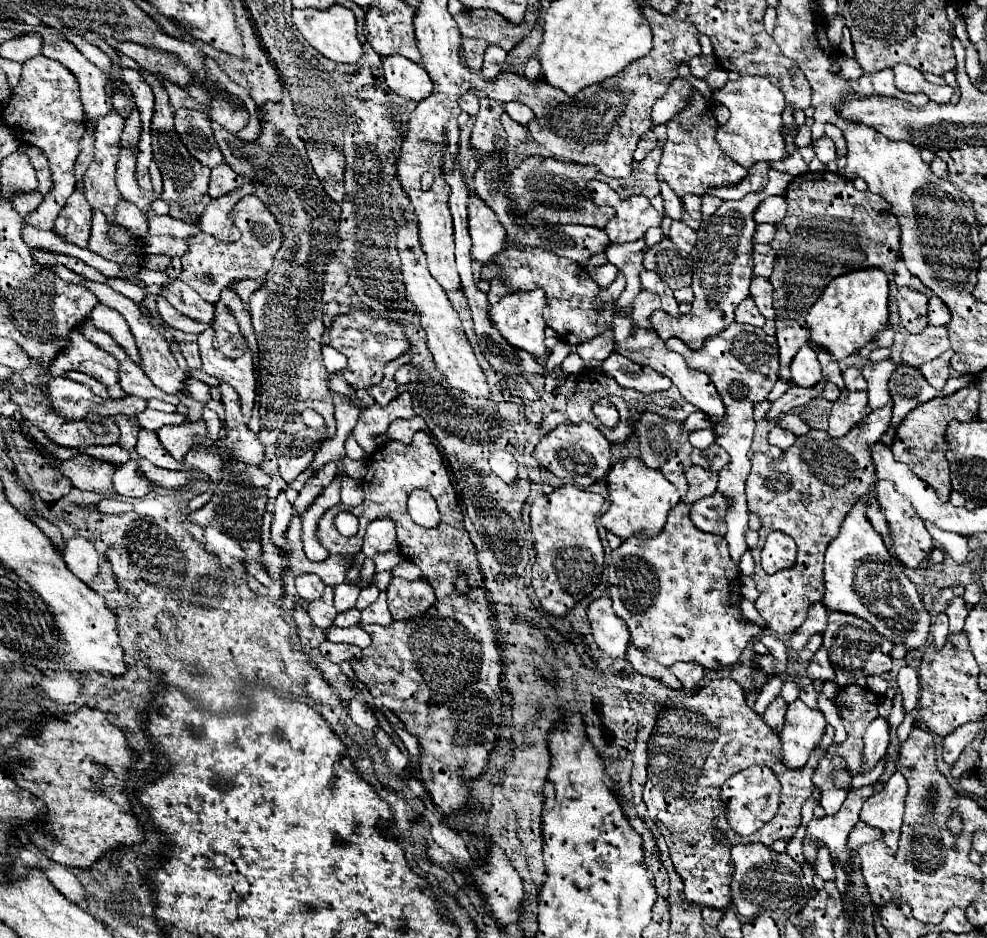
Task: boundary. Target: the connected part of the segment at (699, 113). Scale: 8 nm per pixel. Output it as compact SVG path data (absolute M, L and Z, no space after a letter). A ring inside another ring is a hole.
M690 90L688 104L666 124L668 138L662 146L662 160L658 166L658 180L666 180L670 188L682 198L686 194L706 194L710 186L726 186L740 182L748 170L732 158L728 158L718 146L716 146L716 118L714 118L714 106L710 100L702 96L700 90ZM684 128L688 128L688 134L684 134Z

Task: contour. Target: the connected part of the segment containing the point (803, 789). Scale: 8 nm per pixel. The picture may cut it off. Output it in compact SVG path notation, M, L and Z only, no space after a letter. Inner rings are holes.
M712 680L708 682L700 692L694 696L670 696L666 700L666 708L660 712L660 718L652 730L652 736L648 740L648 780L644 786L644 802L648 808L648 816L656 822L660 834L664 836L668 848L670 848L670 858L674 862L676 872L682 876L684 882L690 882L690 888L704 888L704 900L706 904L720 904L720 910L726 910L732 904L730 898L730 880L734 874L734 866L730 860L730 846L734 844L744 844L744 842L762 842L764 846L772 846L774 840L788 840L796 834L800 826L800 808L802 804L810 798L812 794L812 776L818 764L818 758L826 752L824 746L830 746L834 738L834 728L826 725L826 731L822 742L818 744L816 752L816 762L806 762L802 768L788 768L782 762L782 742L776 730L772 730L762 714L756 714L750 704L746 702L744 688L736 684L734 680ZM752 764L764 764L772 768L772 772L778 776L782 784L782 796L780 796L780 808L778 814L764 824L756 834L752 836L738 836L730 826L726 826L726 814L724 814L724 802L720 800L720 790L722 784L738 770L748 768ZM712 826L720 826L724 834L728 836L728 842L716 844L712 838Z

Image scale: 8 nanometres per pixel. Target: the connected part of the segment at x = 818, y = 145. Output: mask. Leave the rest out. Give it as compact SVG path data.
M822 136L820 140L814 142L814 150L816 150L816 156L820 158L820 162L824 162L824 164L836 160L836 146L834 146L834 142L832 142L830 138L826 138L826 136Z

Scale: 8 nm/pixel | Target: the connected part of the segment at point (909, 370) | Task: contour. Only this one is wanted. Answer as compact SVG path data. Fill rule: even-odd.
M898 364L896 370L892 372L892 378L888 382L890 394L892 394L892 422L890 428L886 430L886 434L882 436L882 444L890 446L894 442L896 436L896 426L902 424L902 420L906 418L906 414L910 414L916 406L942 396L940 390L932 388L928 384L928 380L924 380L920 368L916 366L908 366L908 364Z

